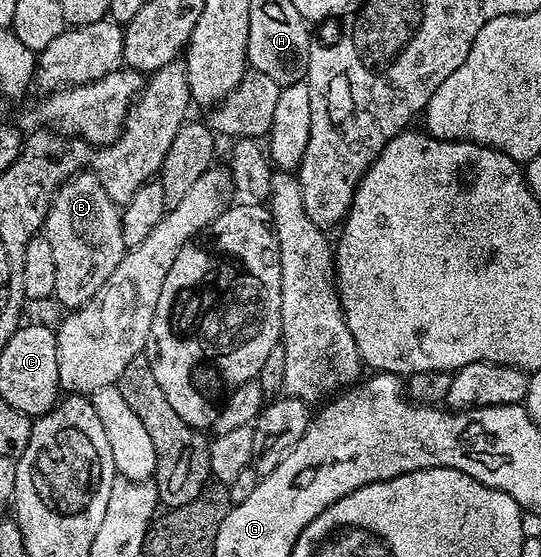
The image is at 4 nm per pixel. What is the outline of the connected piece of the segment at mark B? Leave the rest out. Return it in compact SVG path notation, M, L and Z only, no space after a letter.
M92 170L78 171L71 178L66 179L57 190L57 196L49 206L49 213L45 219L43 234L47 241L51 241L51 250L55 256L55 289L53 290L56 302L61 302L65 309L76 309L99 293L99 289L115 273L115 265L119 265L125 256L126 245L123 241L121 228L122 208L103 189L101 178Z

